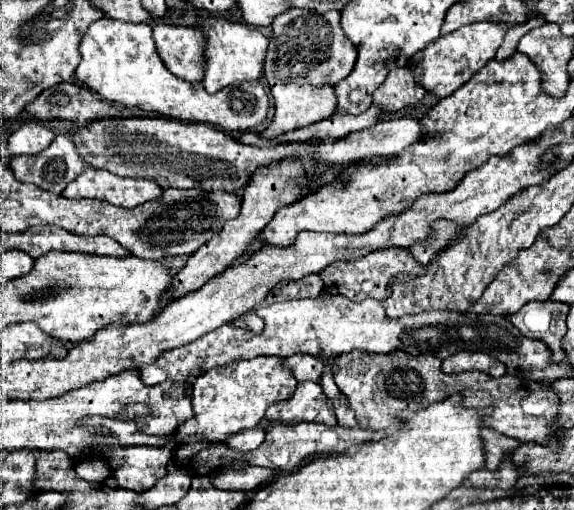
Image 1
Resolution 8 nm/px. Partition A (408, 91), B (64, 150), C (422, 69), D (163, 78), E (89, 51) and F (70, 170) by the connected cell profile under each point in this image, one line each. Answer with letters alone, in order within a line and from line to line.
A
B F
C
D E

